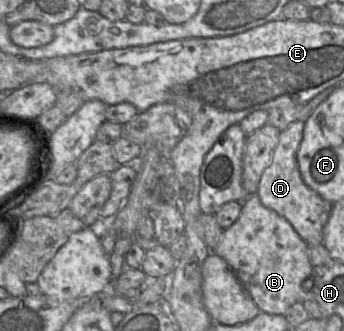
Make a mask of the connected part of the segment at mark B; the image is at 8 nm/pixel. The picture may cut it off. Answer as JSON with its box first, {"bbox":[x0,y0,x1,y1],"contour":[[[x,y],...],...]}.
{"bbox":[211,194,313,315],"contour":[[[252,194],[243,201],[238,219],[223,231],[217,246],[211,252],[228,263],[260,312],[284,315],[291,305],[309,298],[309,291],[303,287],[305,280],[313,279],[308,246],[287,219],[265,207],[260,198]]]}

